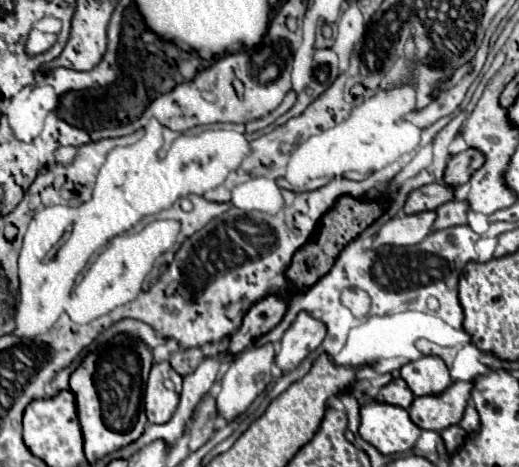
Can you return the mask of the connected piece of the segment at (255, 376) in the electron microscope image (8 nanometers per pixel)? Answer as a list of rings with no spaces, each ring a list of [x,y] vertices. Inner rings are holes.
[[[270,342],[264,344],[264,346],[258,346],[258,348],[250,348],[250,350],[246,350],[246,352],[236,356],[236,360],[230,366],[230,370],[222,376],[222,392],[216,398],[216,404],[218,404],[218,410],[220,410],[222,416],[226,416],[228,420],[234,420],[268,386],[268,382],[272,380],[270,368],[274,364],[274,356],[276,356],[274,346]]]

